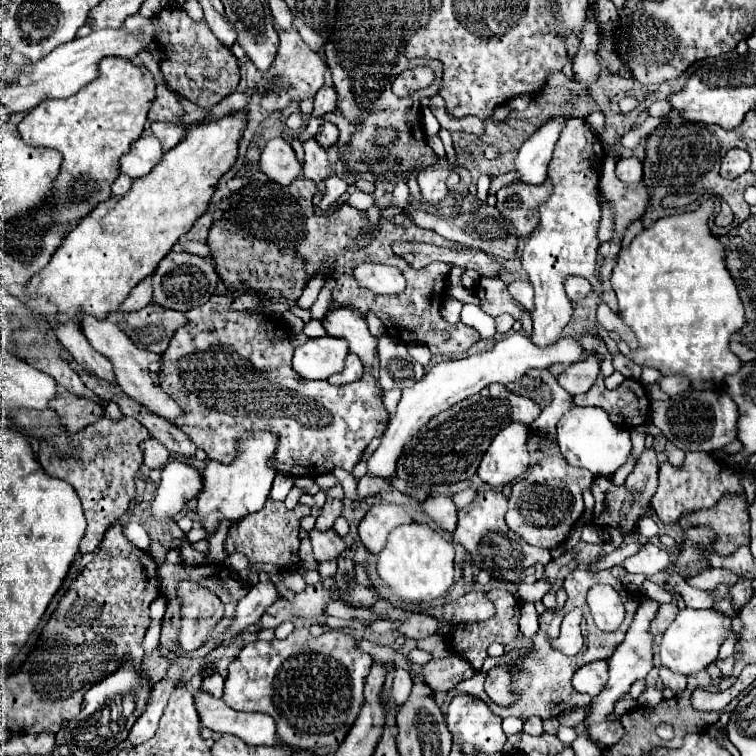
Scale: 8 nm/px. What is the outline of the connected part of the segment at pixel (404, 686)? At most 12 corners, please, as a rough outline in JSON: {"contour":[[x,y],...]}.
{"contour":[[395,669],[391,697],[403,705],[411,693],[411,675]]}

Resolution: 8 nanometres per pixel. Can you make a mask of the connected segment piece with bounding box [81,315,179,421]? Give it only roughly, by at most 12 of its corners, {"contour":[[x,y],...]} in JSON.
{"contour":[[83,317],[81,329],[105,355],[117,385],[155,415],[177,403],[149,377],[161,355],[137,349],[113,319]]}

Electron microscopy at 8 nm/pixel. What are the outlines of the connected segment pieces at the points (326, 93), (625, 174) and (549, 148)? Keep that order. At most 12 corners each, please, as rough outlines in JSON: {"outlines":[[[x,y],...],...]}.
{"outlines":[[[321,87],[315,95],[311,117],[323,117],[337,109],[333,87]],[[637,157],[617,161],[617,177],[637,183],[643,163]],[[565,101],[519,149],[521,181],[547,179],[555,143],[577,107]]]}

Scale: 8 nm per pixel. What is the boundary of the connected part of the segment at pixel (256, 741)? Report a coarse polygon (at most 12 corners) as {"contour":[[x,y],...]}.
{"contour":[[193,695],[199,721],[247,745],[277,745],[265,713],[229,709],[221,699]]}

